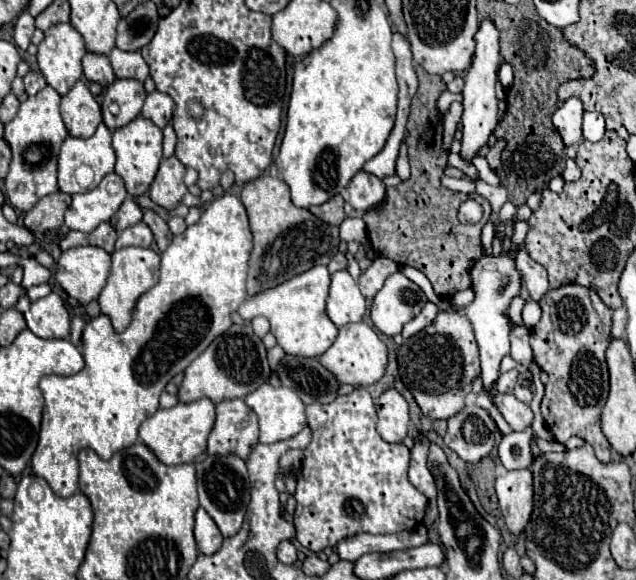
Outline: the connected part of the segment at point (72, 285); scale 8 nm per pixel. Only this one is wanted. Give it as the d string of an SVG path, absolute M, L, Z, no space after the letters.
M85 245L85 247L75 247L75 249L69 249L69 251L61 253L61 257L57 261L55 277L57 277L59 285L65 289L67 295L75 297L81 305L87 305L89 301L99 297L101 289L107 283L109 271L111 271L111 255L103 249L99 249L99 247Z

